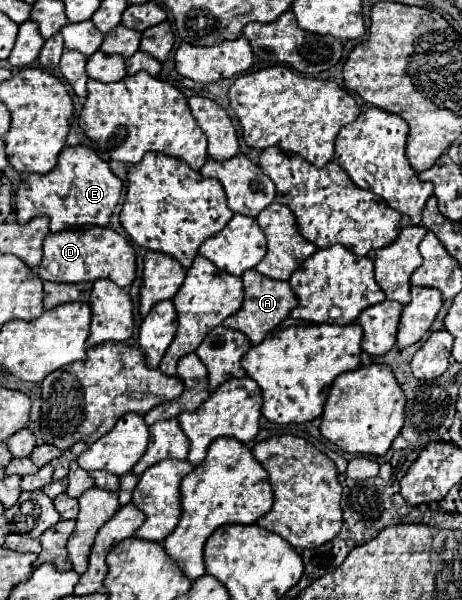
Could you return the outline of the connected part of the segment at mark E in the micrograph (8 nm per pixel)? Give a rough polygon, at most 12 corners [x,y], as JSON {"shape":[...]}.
{"shape":[[66,146],[16,192],[16,222],[50,232],[106,226],[122,180],[88,146]]}

